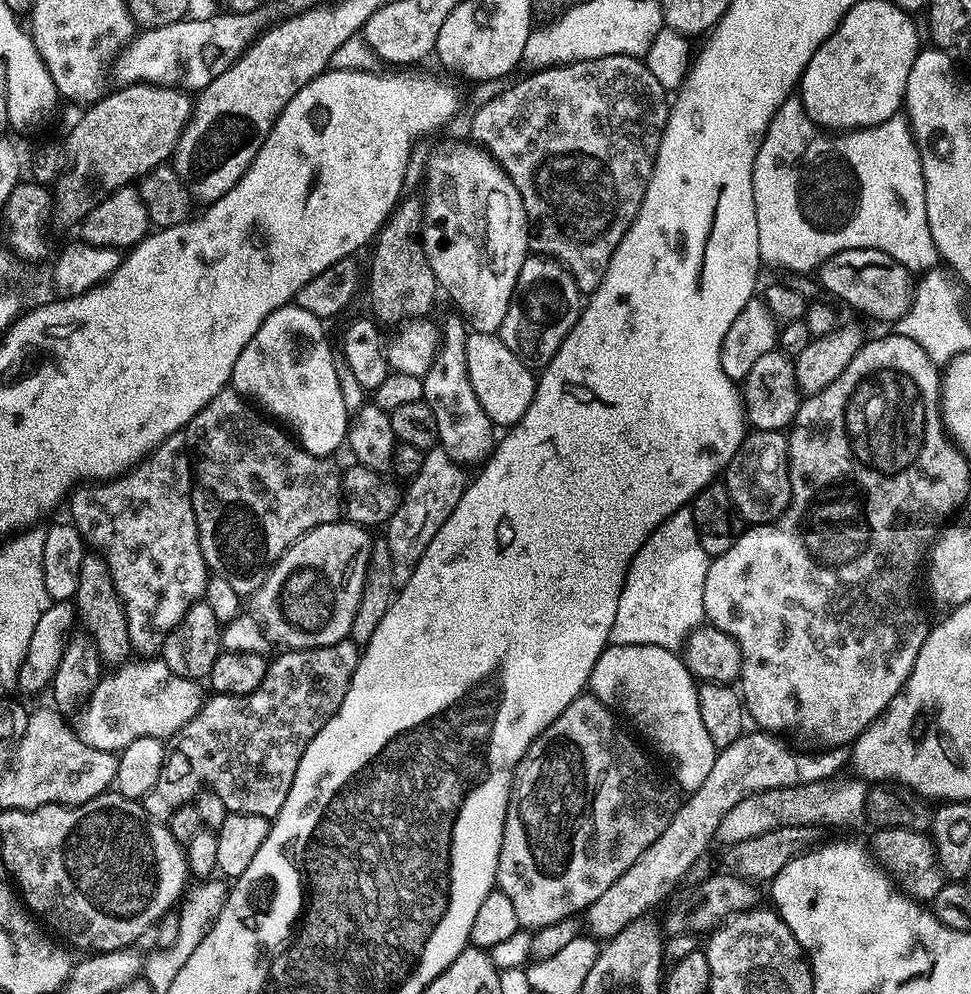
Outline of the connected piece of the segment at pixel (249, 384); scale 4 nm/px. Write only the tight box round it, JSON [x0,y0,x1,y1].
[230,302,350,458]

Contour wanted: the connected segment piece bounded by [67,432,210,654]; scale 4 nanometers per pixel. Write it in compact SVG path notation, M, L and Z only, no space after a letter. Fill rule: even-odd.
M175 432L172 436L167 436L162 443L149 452L139 464L133 465L123 475L103 482L84 482L72 489L70 499L67 501L68 508L72 511L71 523L76 525L80 536L84 539L85 545L94 547L108 562L108 569L114 578L114 584L120 595L120 600L124 603L124 613L128 618L130 626L130 642L133 649L140 654L152 654L155 650L163 649L164 640L178 626L182 614L189 605L197 603L203 597L204 587L209 578L208 563L202 558L202 550L198 542L198 526L194 518L194 506L192 505L192 457L188 451L188 437L184 432Z

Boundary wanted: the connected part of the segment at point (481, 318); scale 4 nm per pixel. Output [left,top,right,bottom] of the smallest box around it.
[423,144,530,334]

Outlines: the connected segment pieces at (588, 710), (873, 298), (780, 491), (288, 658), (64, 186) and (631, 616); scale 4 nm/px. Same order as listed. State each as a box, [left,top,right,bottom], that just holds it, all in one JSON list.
[[496,694,682,930],[818,248,914,322],[722,431,792,525],[142,638,361,822],[54,84,194,222],[609,507,709,649]]

